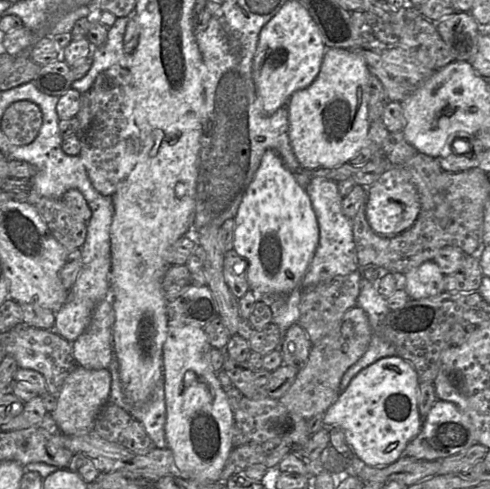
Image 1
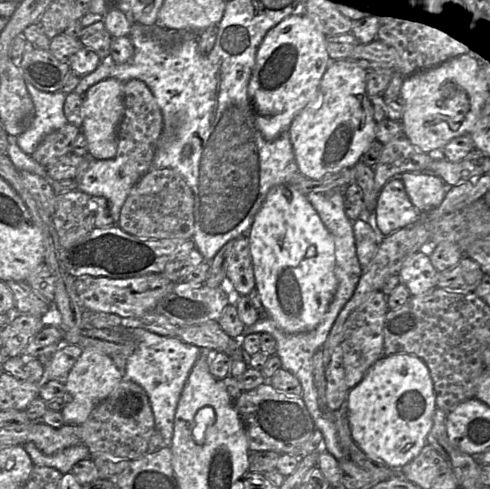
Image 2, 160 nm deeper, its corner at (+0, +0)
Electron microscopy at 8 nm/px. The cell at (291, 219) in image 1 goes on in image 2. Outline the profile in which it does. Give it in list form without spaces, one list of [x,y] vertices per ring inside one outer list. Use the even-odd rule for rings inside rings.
[[[289,184],[274,186],[247,232],[258,290],[267,316],[285,332],[294,334],[314,329],[322,320],[337,289],[334,274],[335,245],[319,214],[306,195]]]

